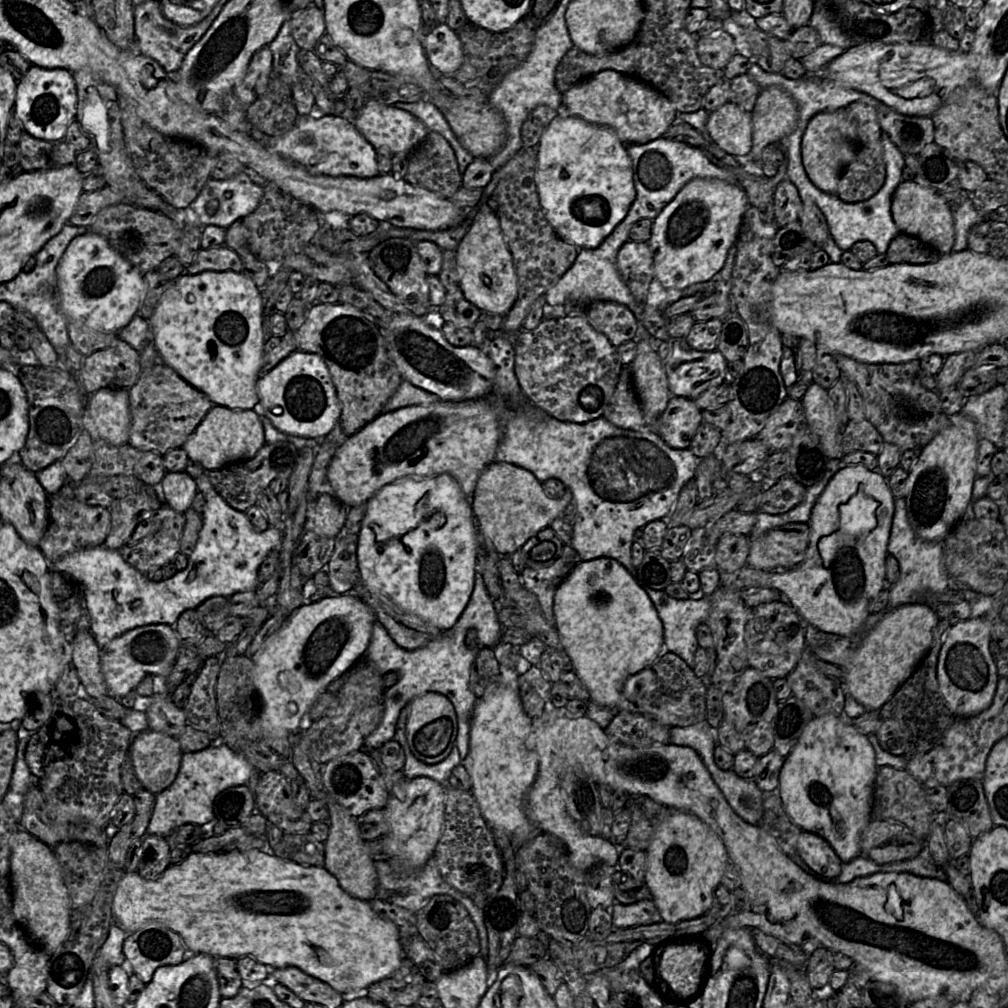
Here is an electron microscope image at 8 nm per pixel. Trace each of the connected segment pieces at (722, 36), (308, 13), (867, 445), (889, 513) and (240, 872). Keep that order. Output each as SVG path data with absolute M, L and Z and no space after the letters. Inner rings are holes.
M727 31L708 37L697 37L697 55L701 63L713 69L724 69L736 54L734 37Z
M315 4L290 15L292 36L300 49L311 50L326 33L324 14Z
M865 418L862 421L851 421L842 430L842 451L844 454L860 450L878 455L883 447L884 439L876 427Z
M863 464L843 465L830 479L827 486L819 496L814 505L810 517L810 541L806 551L805 559L792 569L784 573L776 573L752 568L750 566L743 566L739 570L731 574L722 574L720 587L724 589L738 589L743 590L749 587L769 587L781 593L782 597L790 603L801 616L806 625L811 625L817 629L838 634L841 636L850 636L855 634L865 623L867 617L870 615L869 605L879 594L879 592L886 587L886 557L888 555L888 542L893 522L895 511L895 497L888 486L887 478L885 478L878 470L870 470Z
M258 849L248 851L234 850L224 853L191 853L179 864L169 866L163 874L155 880L146 880L136 871L125 873L120 880L114 894L112 911L114 923L119 924L127 935L136 932L146 923L160 921L172 931L178 933L190 954L206 954L212 958L231 958L250 956L268 968L296 967L328 985L342 995L365 991L371 984L391 976L400 966L405 957L395 925L388 919L376 914L369 902L361 901L345 892L337 879L324 867L313 867L297 864L266 853Z

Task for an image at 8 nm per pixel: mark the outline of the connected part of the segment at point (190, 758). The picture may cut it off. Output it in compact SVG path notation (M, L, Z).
M222 742L198 752L183 753L175 780L166 789L155 794L155 804L146 830L146 835L168 837L184 824L202 826L215 819L213 802L223 790L247 785L253 765L243 754L231 750Z

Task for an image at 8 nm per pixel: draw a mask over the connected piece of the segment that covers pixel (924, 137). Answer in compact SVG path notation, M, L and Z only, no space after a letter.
M884 104L876 112L881 130L903 155L918 155L927 144L934 142L930 116L903 115Z

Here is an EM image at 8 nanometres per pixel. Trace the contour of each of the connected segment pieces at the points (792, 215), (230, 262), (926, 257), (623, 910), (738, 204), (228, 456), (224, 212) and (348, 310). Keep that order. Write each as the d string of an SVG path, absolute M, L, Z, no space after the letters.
M787 178L778 183L775 188L773 206L774 223L779 228L799 221L803 203L796 186Z
M225 245L210 249L201 248L186 271L190 274L199 274L208 270L241 272L242 259L237 252Z
M899 233L885 253L890 264L924 265L938 260L940 254L918 238Z
M652 899L641 900L634 904L615 902L612 907L614 929L632 928L662 921L661 915Z
M715 178L689 181L653 220L648 241L654 259L654 278L666 289L682 290L711 280L722 269L728 251L736 244L743 215L750 206L746 192L736 184Z
M214 405L183 444L188 458L198 461L206 471L253 458L266 444L264 428L258 412L232 410Z
M241 172L225 180L209 178L190 207L197 214L200 225L216 225L227 229L237 219L252 213L260 204L263 194L264 186L255 183L247 173Z
M315 303L303 324L294 331L297 350L322 357L341 402L339 427L353 435L378 415L395 393L403 378L393 362L382 329L363 312L349 304Z

